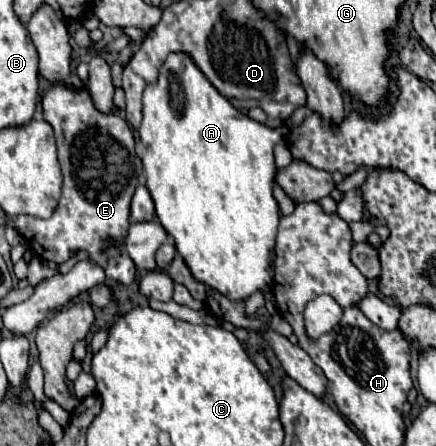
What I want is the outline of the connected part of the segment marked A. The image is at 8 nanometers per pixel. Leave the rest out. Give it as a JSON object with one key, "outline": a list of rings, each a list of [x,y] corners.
{"outline":[[[171,52],[159,68],[157,82],[143,92],[143,122],[139,126],[141,142],[147,148],[143,172],[157,218],[167,234],[175,238],[177,252],[191,266],[191,274],[231,300],[245,300],[257,290],[269,292],[273,284],[273,252],[279,226],[279,206],[273,198],[277,174],[273,148],[285,140],[283,130],[287,128],[269,128],[241,114],[185,52]]]}

